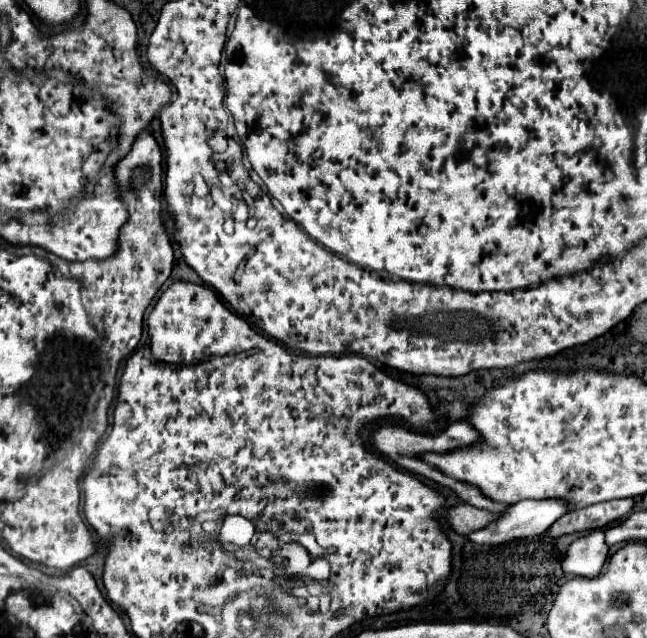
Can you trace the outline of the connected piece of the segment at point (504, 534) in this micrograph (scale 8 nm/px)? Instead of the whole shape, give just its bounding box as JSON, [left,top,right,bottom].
[468,498,570,544]

